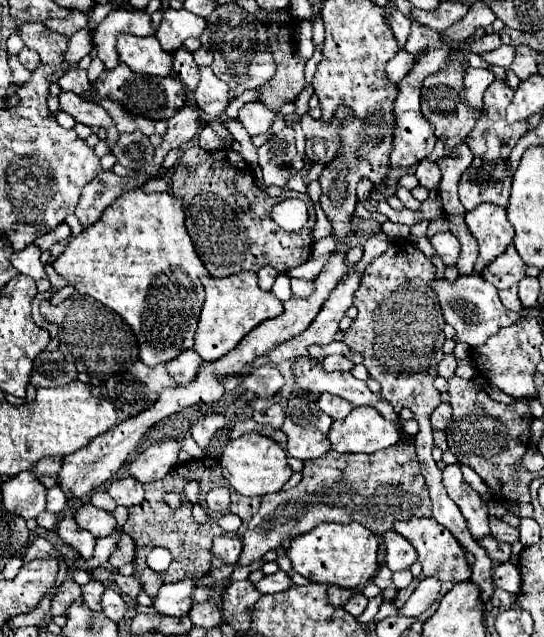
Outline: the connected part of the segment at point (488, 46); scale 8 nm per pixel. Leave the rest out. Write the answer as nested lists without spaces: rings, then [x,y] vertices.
[[[491,32],[491,34],[485,34],[481,36],[479,40],[475,40],[473,44],[469,44],[469,50],[475,52],[475,54],[485,54],[485,52],[491,52],[495,48],[501,46],[501,40],[499,40],[499,34]]]

